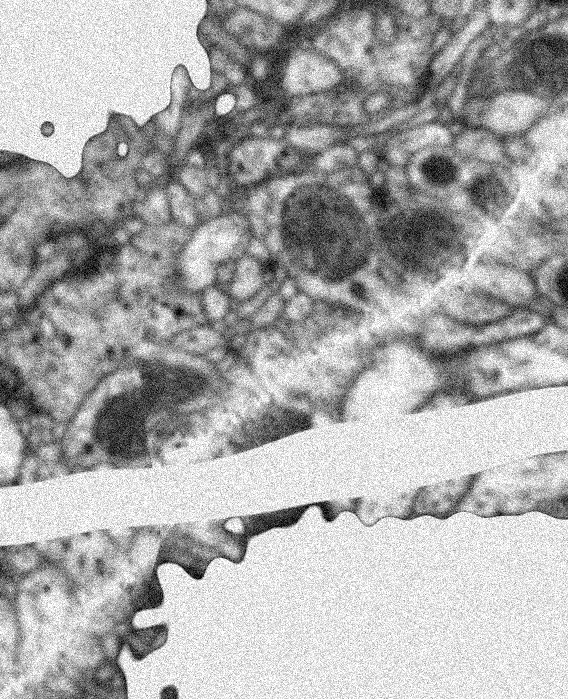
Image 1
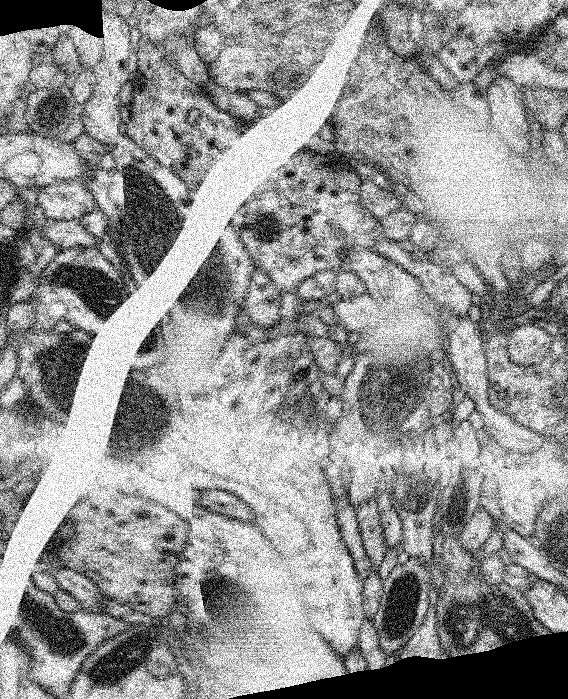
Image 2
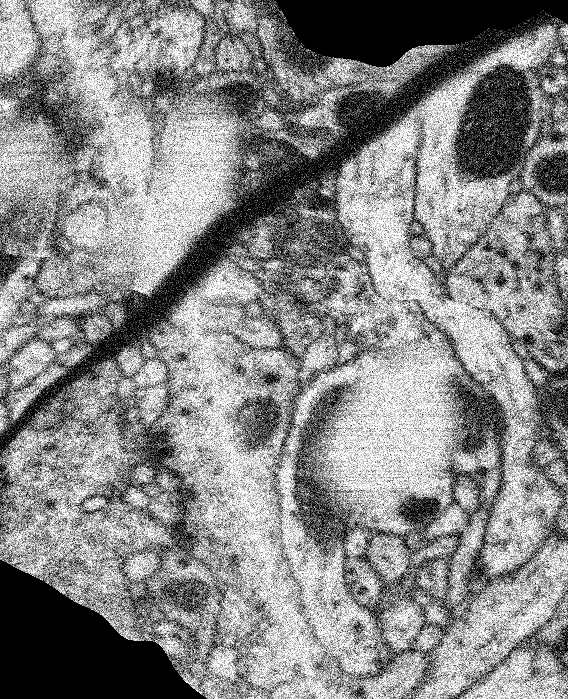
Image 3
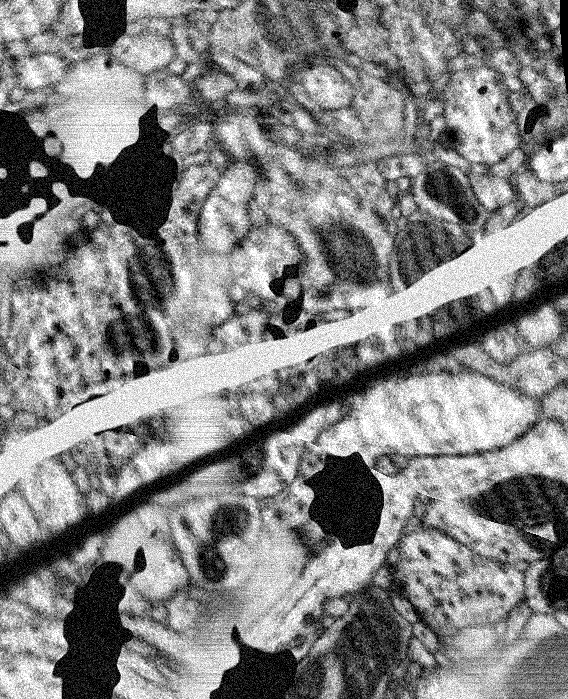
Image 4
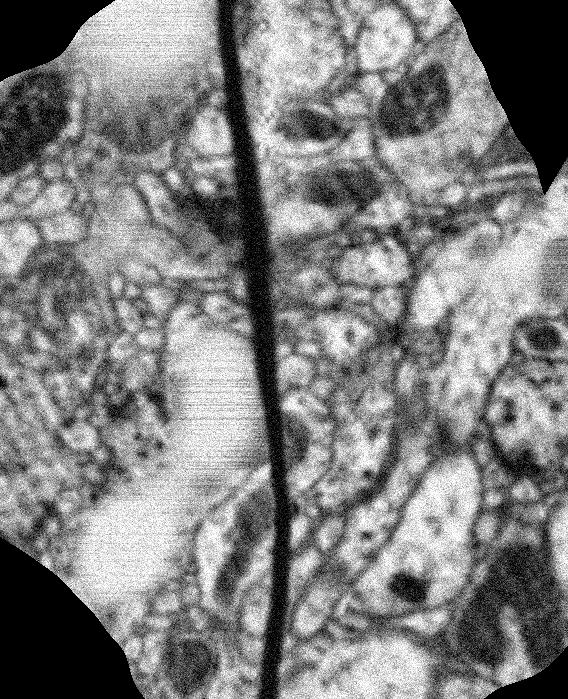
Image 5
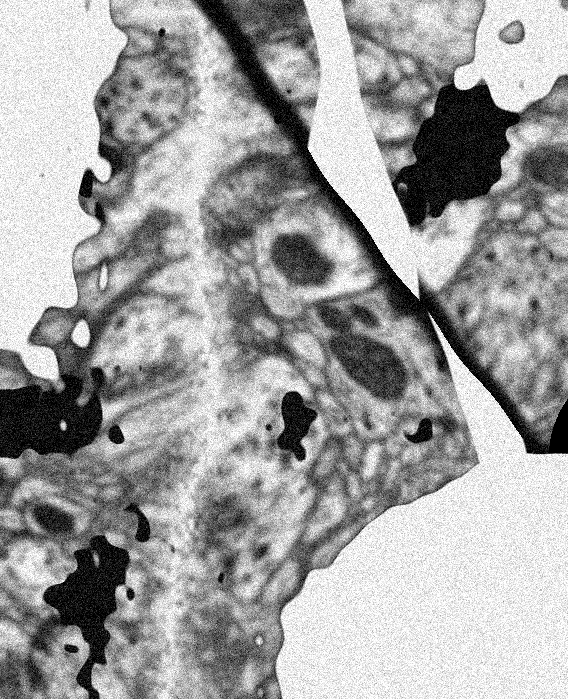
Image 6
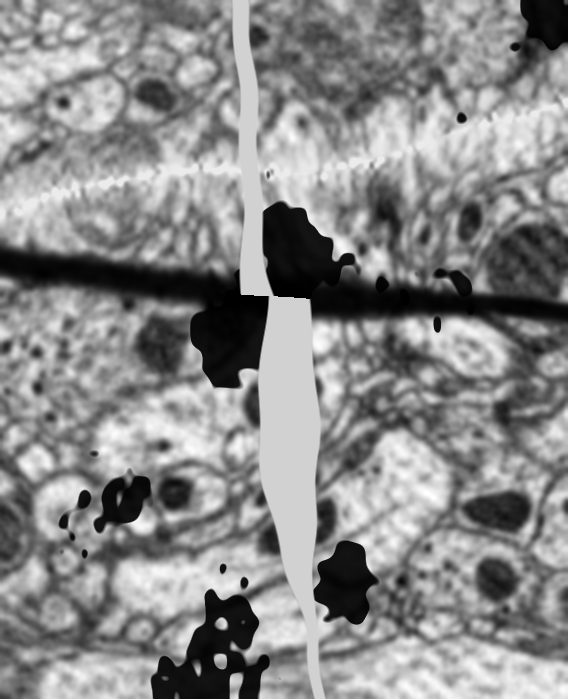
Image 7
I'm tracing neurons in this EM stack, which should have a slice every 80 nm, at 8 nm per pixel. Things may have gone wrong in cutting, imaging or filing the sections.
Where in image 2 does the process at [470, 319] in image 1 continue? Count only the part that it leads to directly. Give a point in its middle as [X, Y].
[373, 539]

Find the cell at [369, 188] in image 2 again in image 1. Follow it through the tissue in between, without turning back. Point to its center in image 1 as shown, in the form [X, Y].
[156, 212]

